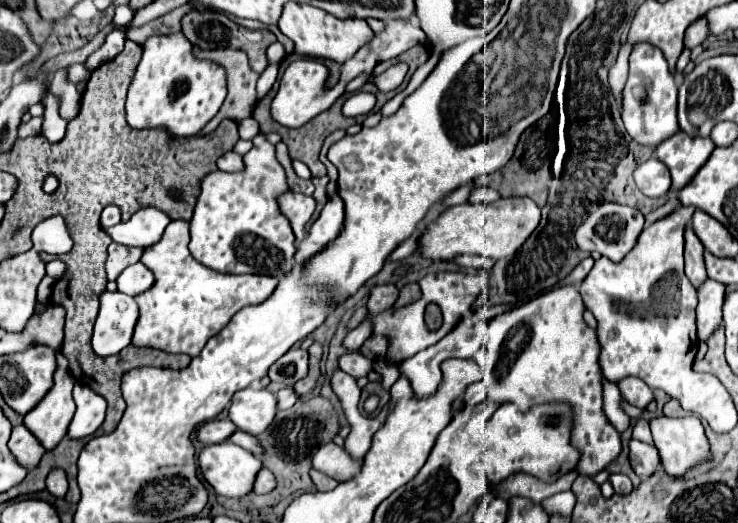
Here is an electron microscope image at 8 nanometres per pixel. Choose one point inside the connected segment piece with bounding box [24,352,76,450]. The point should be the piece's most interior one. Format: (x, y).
(49, 420)

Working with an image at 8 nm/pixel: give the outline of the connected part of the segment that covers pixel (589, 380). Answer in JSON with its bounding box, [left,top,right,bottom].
[480,286,620,476]

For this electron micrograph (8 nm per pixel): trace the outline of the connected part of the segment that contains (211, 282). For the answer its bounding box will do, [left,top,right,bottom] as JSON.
[130,220,278,358]

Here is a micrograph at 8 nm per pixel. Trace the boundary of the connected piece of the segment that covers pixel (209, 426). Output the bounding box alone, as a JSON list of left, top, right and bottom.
[196,420,236,446]

